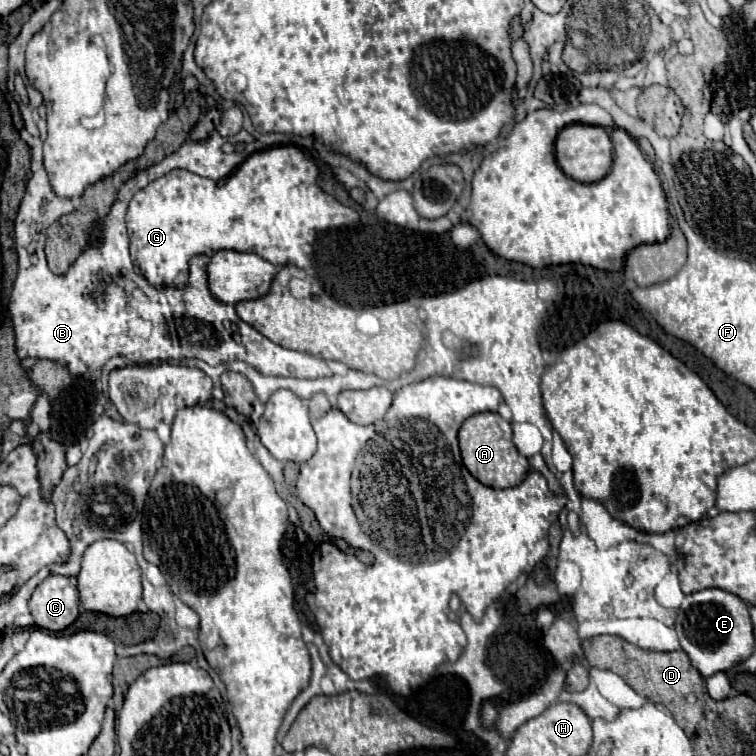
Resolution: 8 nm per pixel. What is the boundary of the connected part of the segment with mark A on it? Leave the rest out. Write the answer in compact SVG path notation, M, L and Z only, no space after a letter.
M480 412L470 416L458 432L458 442L460 442L460 454L462 454L464 466L484 486L512 488L512 486L518 486L528 474L530 464L512 444L510 424L496 412Z

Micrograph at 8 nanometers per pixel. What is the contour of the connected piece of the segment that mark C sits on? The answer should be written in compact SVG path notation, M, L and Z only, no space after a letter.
M52 574L36 586L28 606L38 628L52 632L64 630L80 614L78 588L70 578Z

